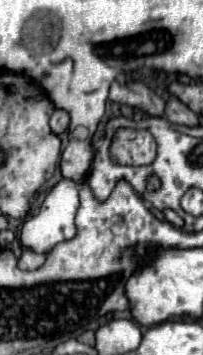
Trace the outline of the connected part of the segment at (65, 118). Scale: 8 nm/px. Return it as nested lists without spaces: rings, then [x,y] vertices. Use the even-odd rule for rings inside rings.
[[[56,110],[52,116],[50,116],[50,130],[54,134],[62,134],[66,128],[68,128],[68,122],[70,122],[70,116],[64,112],[64,110]]]

